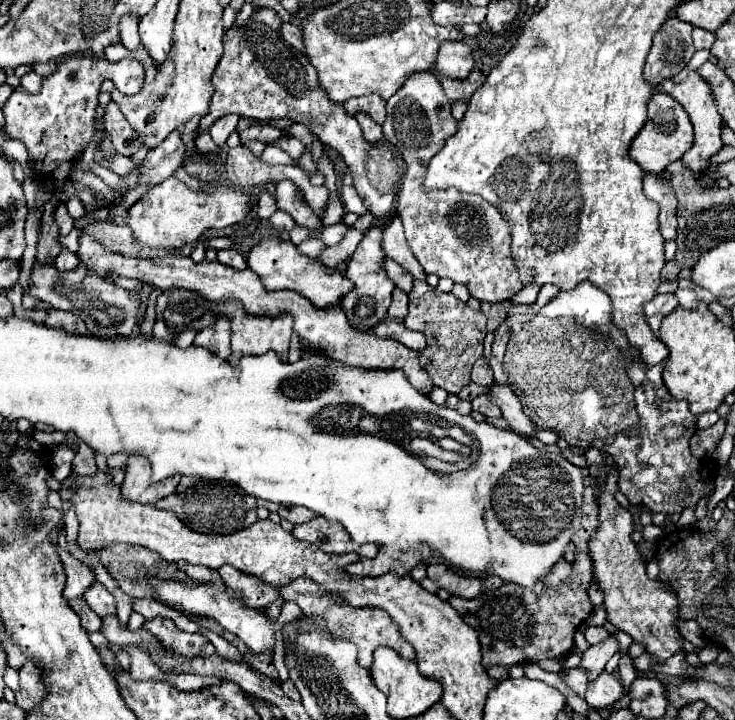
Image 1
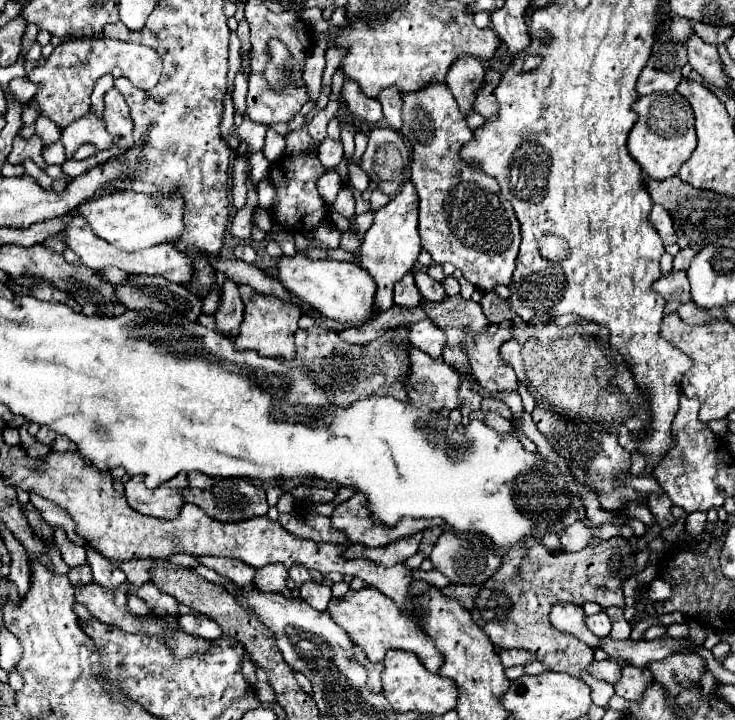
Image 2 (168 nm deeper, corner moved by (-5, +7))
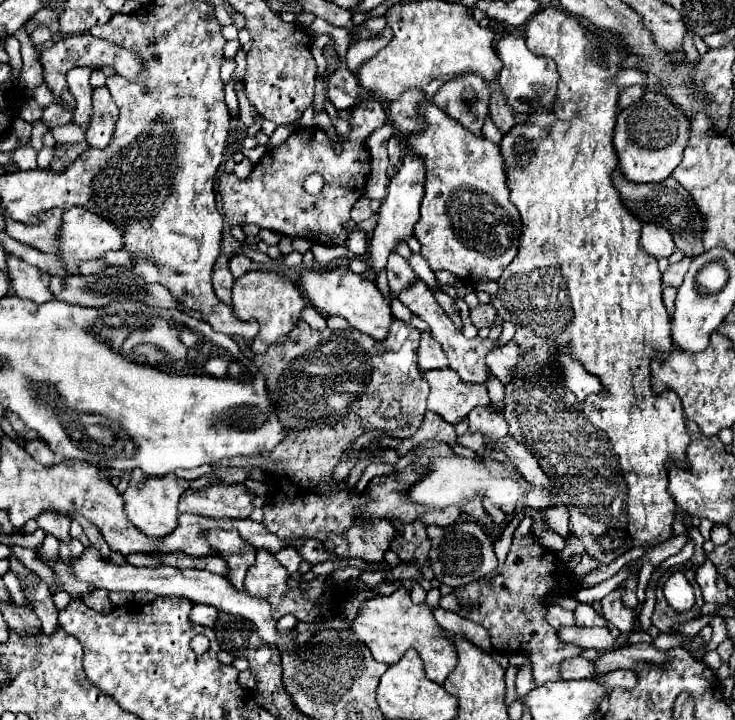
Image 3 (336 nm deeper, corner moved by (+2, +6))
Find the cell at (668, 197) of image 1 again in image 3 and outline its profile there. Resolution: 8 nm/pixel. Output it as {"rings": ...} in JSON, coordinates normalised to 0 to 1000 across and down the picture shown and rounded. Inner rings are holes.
{"rings":[[[876,310],[873,326],[871,326],[871,340],[879,346],[879,351],[887,351],[890,357],[912,357],[917,351],[917,335],[914,326],[906,318],[898,318],[895,313]]]}

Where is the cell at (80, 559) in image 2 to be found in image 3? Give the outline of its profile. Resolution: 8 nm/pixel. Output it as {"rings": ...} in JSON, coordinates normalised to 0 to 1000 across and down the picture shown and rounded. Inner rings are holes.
{"rings":[[[57,713],[52,721],[52,732],[60,735],[65,743],[73,743],[79,751],[87,751],[93,754],[95,743],[93,743],[93,735],[95,735],[95,718],[84,718],[84,715],[76,715],[76,713]]]}

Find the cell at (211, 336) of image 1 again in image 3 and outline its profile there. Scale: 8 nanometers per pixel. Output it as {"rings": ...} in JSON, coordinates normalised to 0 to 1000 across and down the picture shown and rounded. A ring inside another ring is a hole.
{"rings":[[[302,371],[302,374],[291,374],[291,382],[288,382],[288,393],[291,393],[291,404],[297,410],[297,415],[302,415],[307,424],[316,424],[316,393],[318,393],[318,385],[313,379],[310,371]]]}

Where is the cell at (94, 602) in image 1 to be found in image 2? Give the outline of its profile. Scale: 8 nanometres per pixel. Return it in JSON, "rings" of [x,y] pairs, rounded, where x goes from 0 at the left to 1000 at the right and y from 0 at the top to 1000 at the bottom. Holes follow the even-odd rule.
{"rings":[[[118,758],[118,783],[127,792],[127,808],[140,811],[143,817],[156,817],[170,806],[170,794],[137,772],[127,758]]]}

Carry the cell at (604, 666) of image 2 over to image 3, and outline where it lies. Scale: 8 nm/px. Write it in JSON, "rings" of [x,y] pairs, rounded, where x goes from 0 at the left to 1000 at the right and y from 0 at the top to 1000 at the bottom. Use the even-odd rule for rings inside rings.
{"rings":[[[781,913],[762,924],[762,935],[765,943],[800,943],[811,938],[811,924],[795,913]]]}

